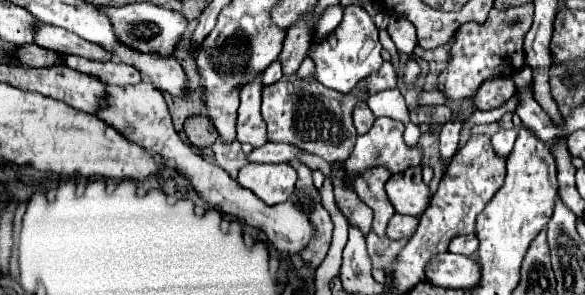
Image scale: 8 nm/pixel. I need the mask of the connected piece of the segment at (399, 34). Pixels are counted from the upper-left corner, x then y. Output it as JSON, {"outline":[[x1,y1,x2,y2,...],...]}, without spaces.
{"outline":[[391,16,387,32,391,36,391,40,395,42,397,50,403,54,411,54,413,48,417,46,417,36,415,36,415,26,401,16]]}

